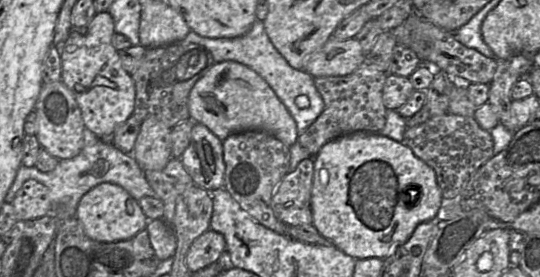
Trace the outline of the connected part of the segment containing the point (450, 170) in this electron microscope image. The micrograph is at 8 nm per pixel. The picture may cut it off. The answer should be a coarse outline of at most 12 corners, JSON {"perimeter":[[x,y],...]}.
{"perimeter":[[430,116],[401,143],[435,171],[445,200],[494,156],[473,117]]}

